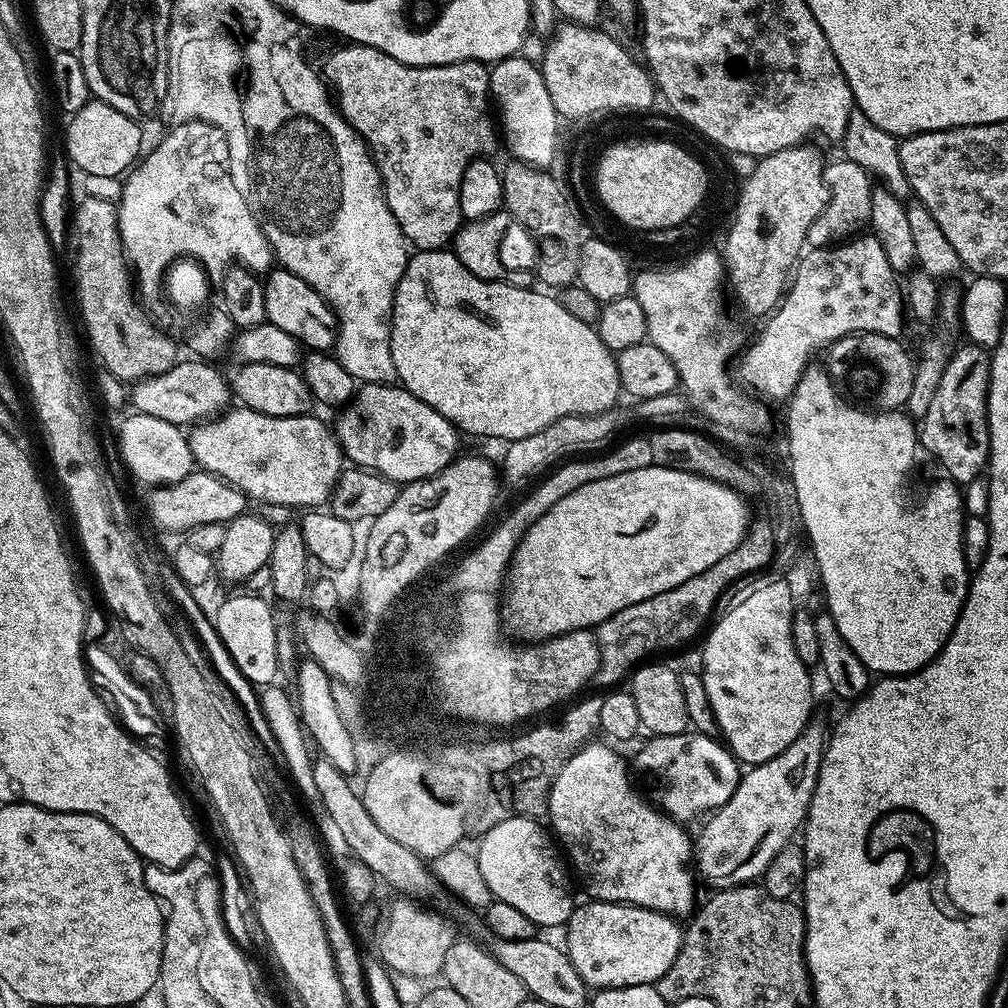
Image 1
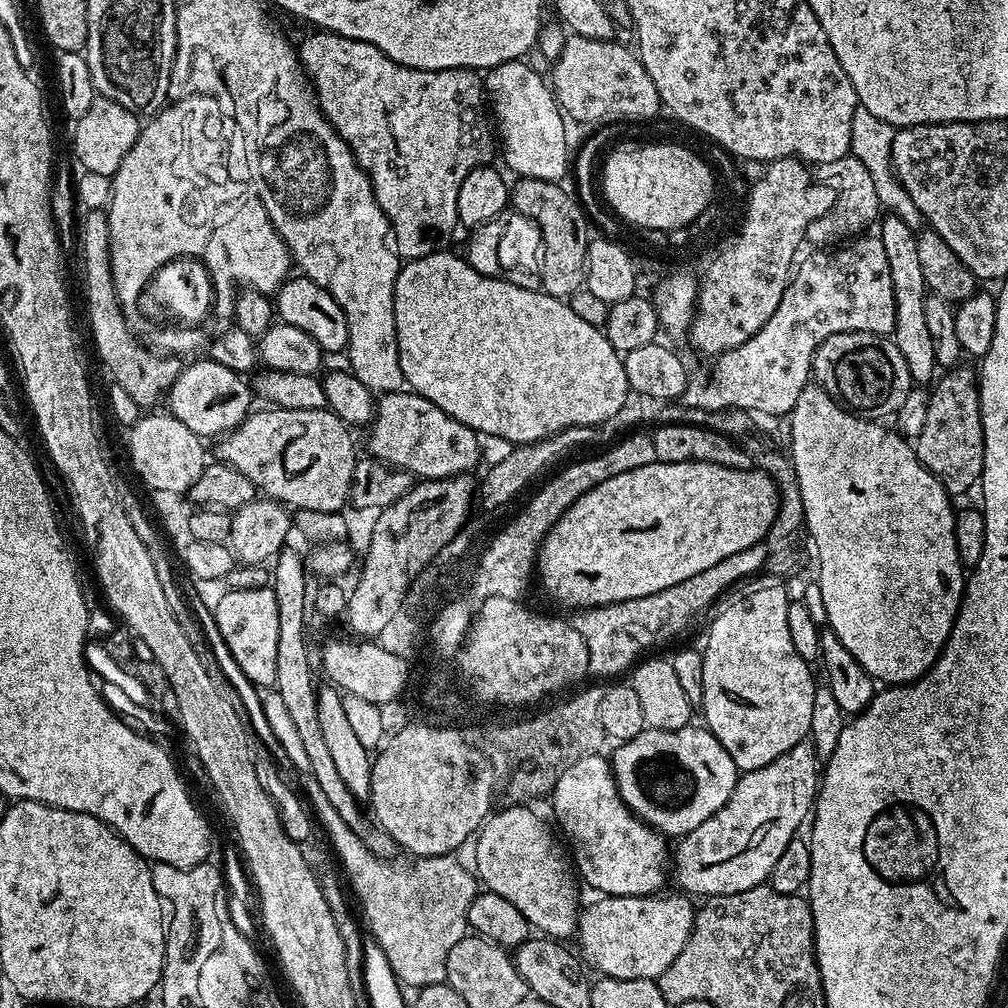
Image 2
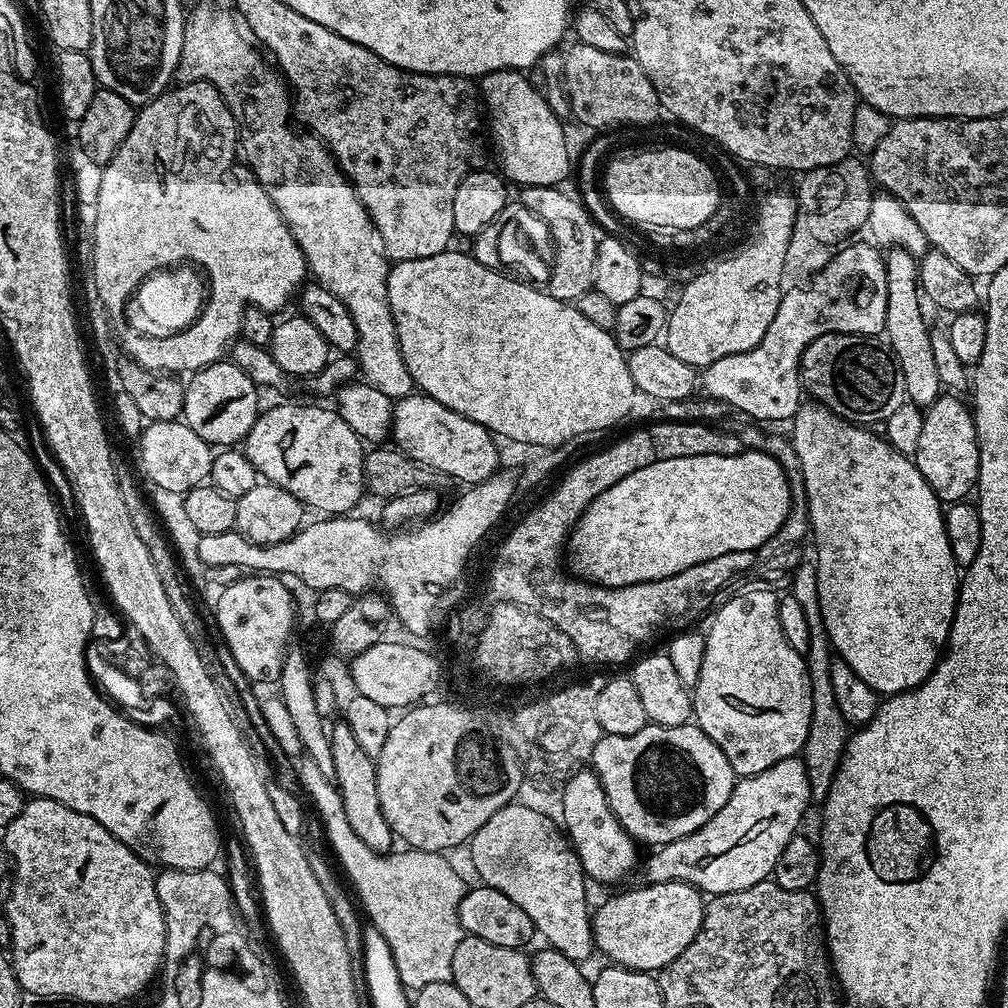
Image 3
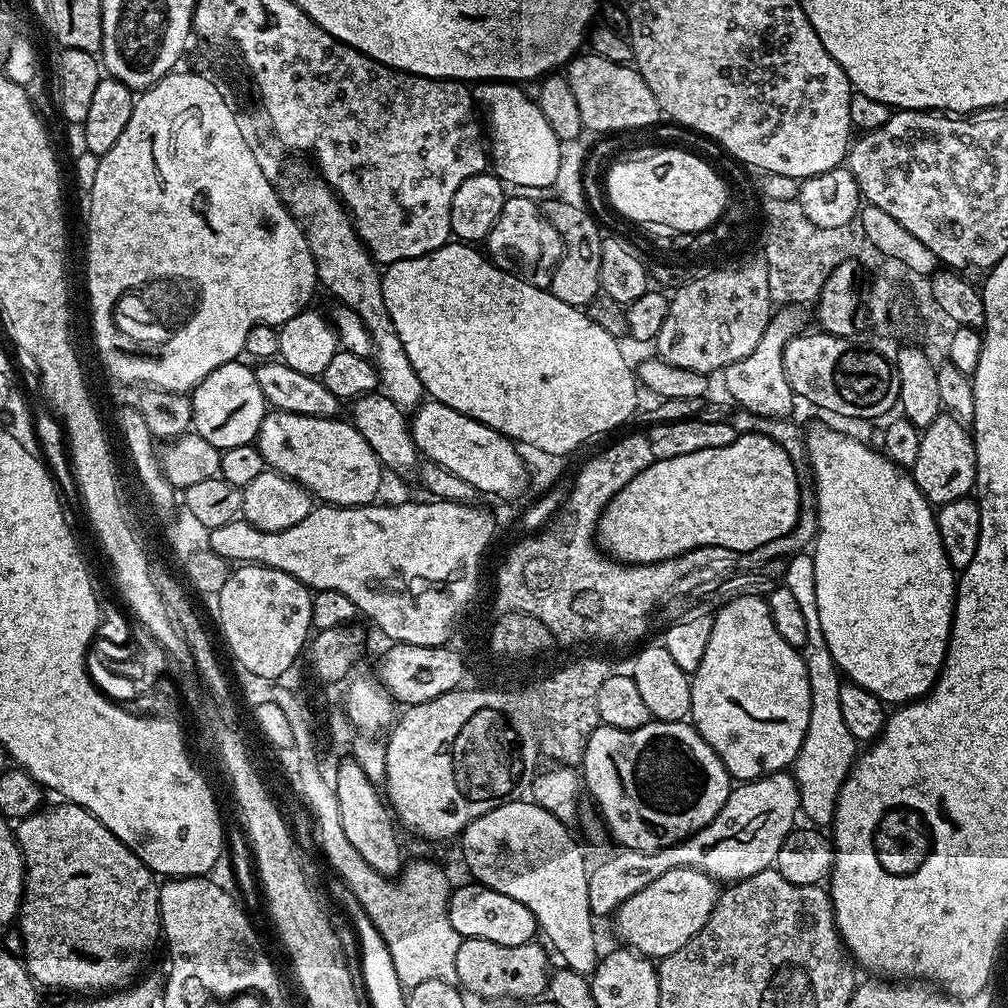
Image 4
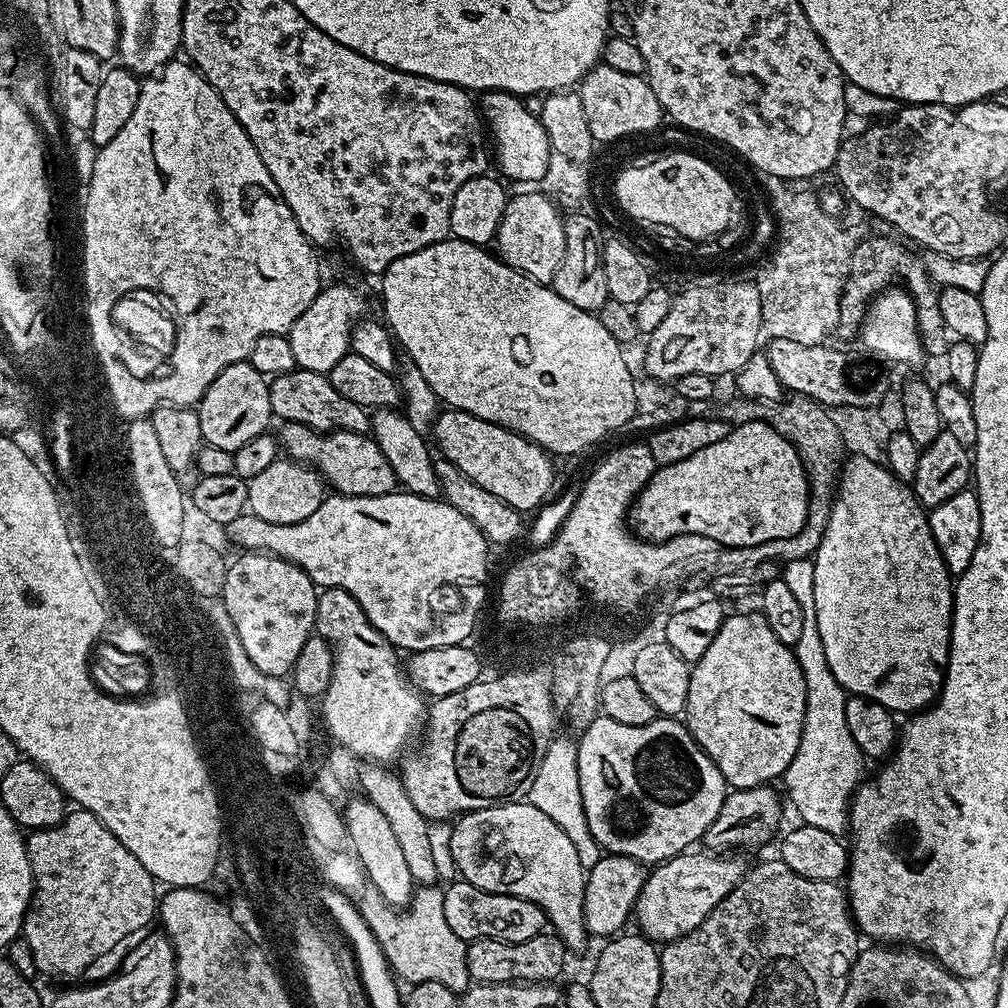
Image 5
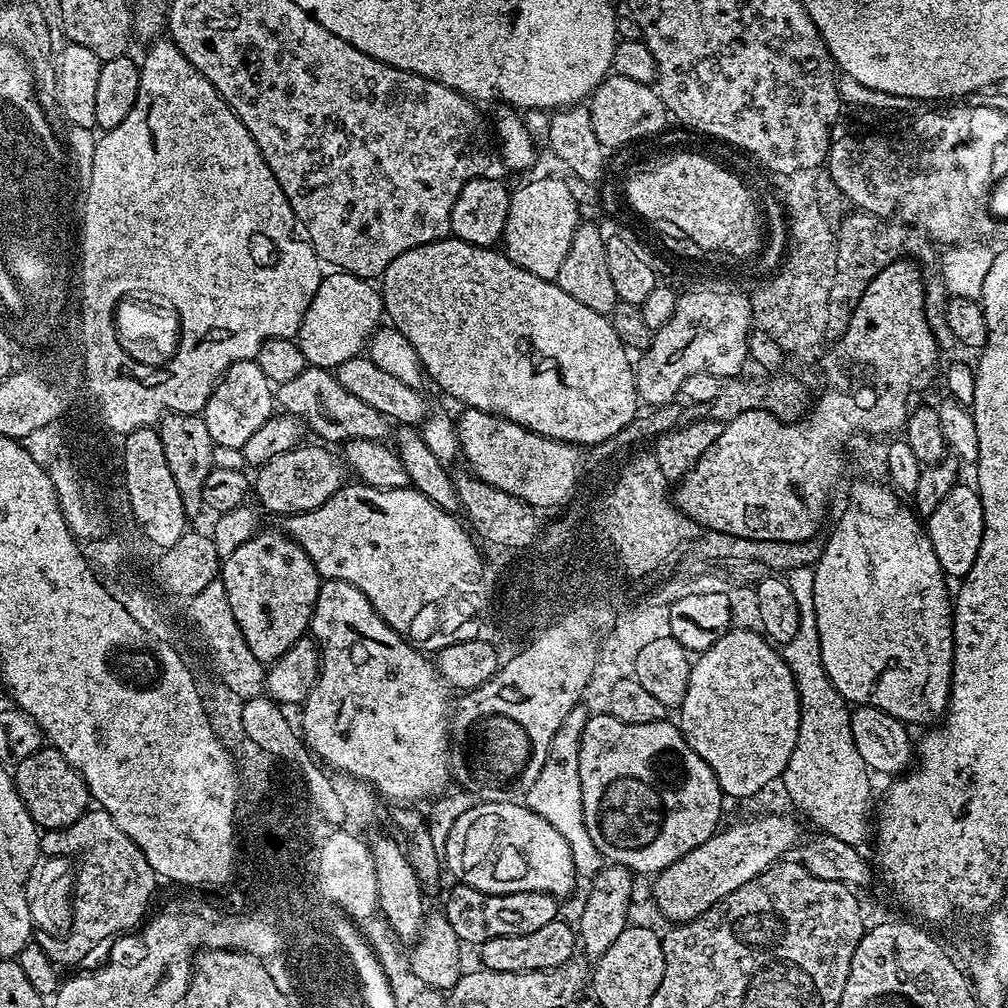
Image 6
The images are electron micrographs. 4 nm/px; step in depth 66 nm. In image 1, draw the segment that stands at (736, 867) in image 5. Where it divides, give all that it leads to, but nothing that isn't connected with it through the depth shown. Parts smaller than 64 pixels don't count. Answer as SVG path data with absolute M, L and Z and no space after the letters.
M592 900L573 907L566 925L566 951L574 970L582 974L589 989L621 988L639 984L655 985L678 958L682 928L673 917L658 910L646 910L633 904L615 904Z

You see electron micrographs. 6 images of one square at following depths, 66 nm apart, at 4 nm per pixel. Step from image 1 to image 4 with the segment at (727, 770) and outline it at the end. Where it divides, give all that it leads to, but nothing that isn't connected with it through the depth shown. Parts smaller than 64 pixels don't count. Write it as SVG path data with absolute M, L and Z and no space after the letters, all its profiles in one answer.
M652 720L646 725L640 726L638 729L614 729L605 726L595 728L590 734L590 738L586 742L586 750L582 761L582 784L592 795L591 803L595 805L600 813L600 819L604 822L607 835L617 840L621 849L629 848L630 850L638 850L639 852L653 852L659 848L669 848L672 844L678 844L685 840L688 836L694 835L698 830L702 830L709 824L711 820L720 813L722 806L726 802L729 792L734 787L734 781L728 775L726 766L718 758L718 754L709 744L696 733L691 723L683 720L675 720L674 722L666 722L665 720Z

